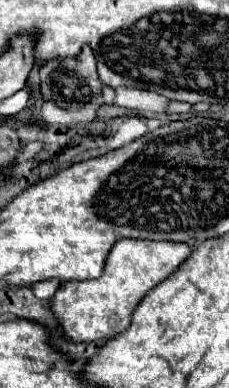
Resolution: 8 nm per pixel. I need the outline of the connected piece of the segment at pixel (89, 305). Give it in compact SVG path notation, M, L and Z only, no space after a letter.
M119 240L105 262L105 270L97 280L81 280L61 284L57 294L51 298L53 312L65 332L75 342L93 342L101 338L113 338L125 332L131 324L133 310L139 306L143 296L169 278L193 252L183 242L157 242L157 240Z

